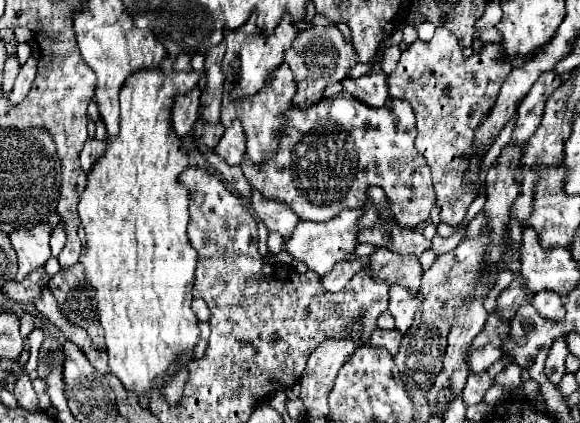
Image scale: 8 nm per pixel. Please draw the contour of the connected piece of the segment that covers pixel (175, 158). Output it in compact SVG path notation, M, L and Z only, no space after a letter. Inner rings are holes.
M143 69L143 73L137 73L135 77L127 79L127 85L119 91L119 101L121 101L121 121L119 121L119 135L107 141L105 153L97 159L97 165L91 167L87 173L87 187L81 193L79 201L79 219L81 225L78 235L82 242L80 262L87 279L91 285L97 289L97 301L99 301L99 321L105 329L105 341L107 341L107 353L109 353L109 369L111 373L129 389L135 393L147 393L151 385L155 385L155 379L165 375L167 367L173 363L187 363L191 359L191 351L199 339L199 327L197 327L197 317L191 311L191 291L193 291L193 279L195 279L195 263L197 263L197 251L189 245L187 239L187 223L189 223L189 191L179 183L179 175L187 169L187 149L183 149L183 141L177 137L171 125L171 113L175 99L179 95L189 93L193 87L197 87L201 79L201 73L197 71L173 71L173 75L165 75L161 69Z

